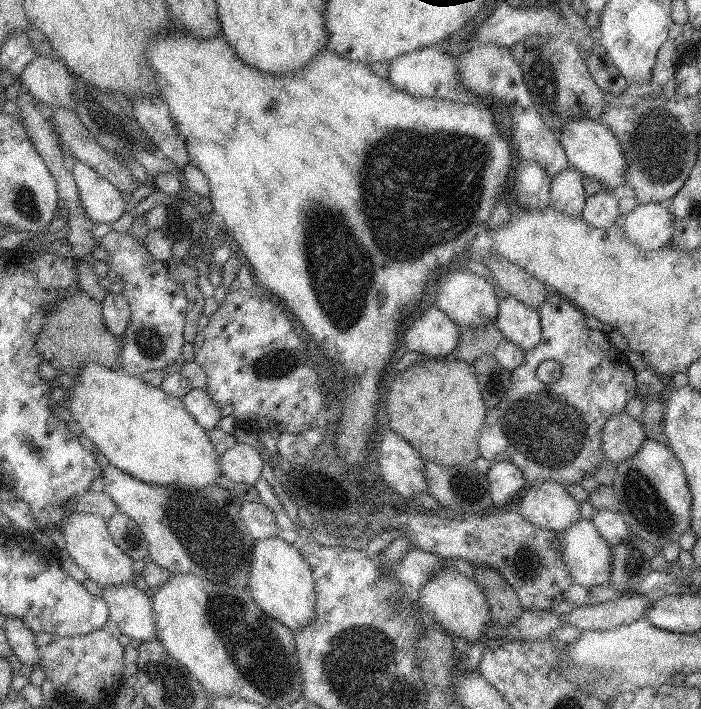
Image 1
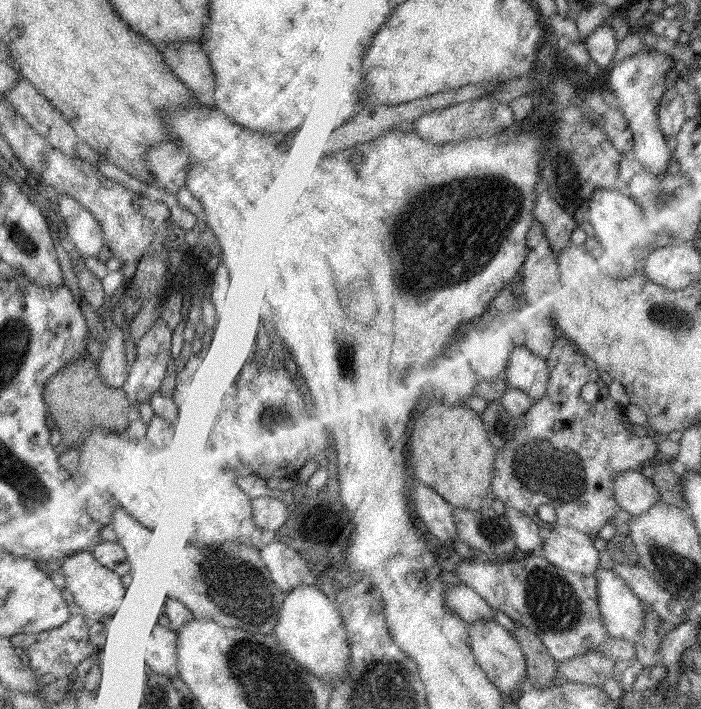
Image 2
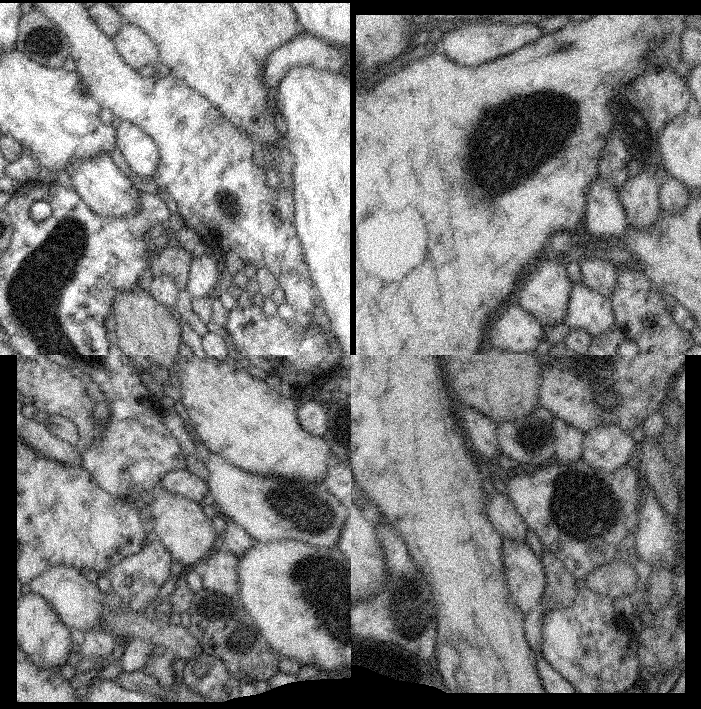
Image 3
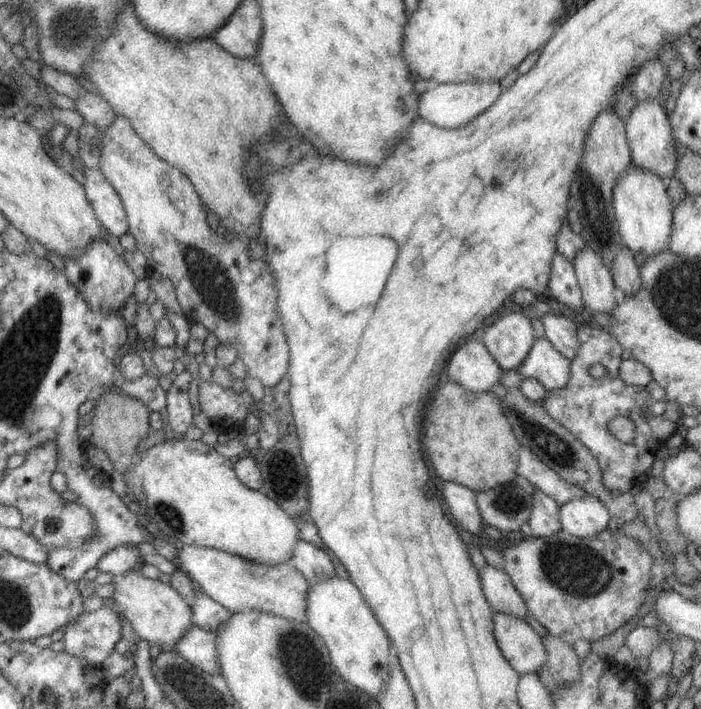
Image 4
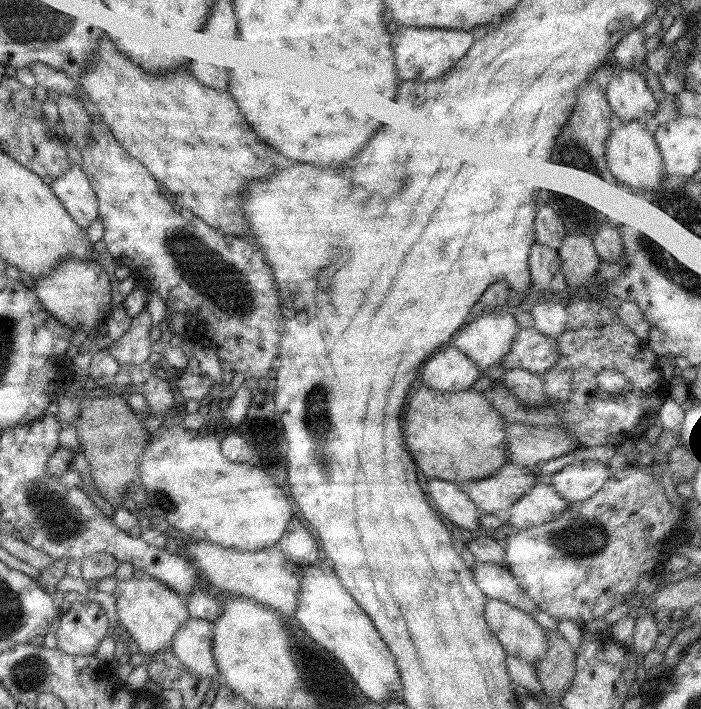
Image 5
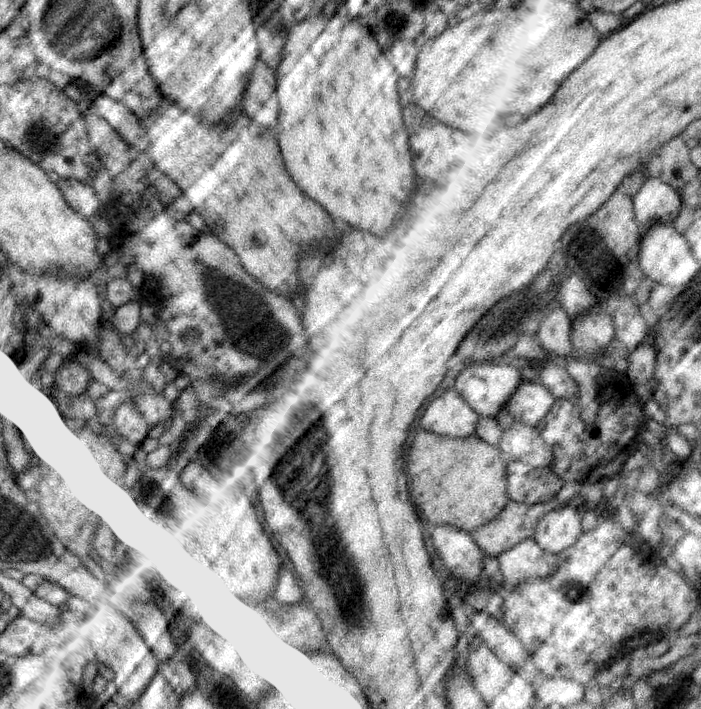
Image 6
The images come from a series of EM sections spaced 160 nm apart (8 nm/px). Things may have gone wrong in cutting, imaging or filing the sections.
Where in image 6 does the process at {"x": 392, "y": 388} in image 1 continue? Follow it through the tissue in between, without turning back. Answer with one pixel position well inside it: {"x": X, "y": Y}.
{"x": 457, "y": 478}

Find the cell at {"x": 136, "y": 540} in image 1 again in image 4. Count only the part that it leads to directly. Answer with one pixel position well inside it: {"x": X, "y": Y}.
{"x": 118, "y": 560}

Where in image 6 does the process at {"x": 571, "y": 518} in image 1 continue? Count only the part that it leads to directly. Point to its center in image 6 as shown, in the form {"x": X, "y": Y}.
{"x": 556, "y": 531}

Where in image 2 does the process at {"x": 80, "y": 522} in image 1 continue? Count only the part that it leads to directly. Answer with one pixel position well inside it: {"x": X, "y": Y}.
{"x": 98, "y": 591}

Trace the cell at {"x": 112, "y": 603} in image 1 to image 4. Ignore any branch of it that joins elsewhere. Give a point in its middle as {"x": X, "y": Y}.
{"x": 199, "y": 647}

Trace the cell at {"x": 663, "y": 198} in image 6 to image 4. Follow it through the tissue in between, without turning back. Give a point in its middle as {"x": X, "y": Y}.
{"x": 649, "y": 132}

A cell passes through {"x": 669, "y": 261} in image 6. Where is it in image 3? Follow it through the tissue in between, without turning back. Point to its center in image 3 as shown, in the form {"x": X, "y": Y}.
{"x": 692, "y": 150}

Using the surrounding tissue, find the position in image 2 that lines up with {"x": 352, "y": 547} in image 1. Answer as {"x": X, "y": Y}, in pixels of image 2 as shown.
{"x": 366, "y": 581}

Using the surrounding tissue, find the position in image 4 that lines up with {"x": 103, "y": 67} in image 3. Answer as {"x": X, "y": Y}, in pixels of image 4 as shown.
{"x": 47, "y": 116}

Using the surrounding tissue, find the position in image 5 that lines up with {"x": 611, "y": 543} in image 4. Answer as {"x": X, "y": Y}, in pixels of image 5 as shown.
{"x": 601, "y": 502}

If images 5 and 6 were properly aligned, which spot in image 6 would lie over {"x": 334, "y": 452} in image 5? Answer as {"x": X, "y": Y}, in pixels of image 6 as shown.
{"x": 317, "y": 472}

